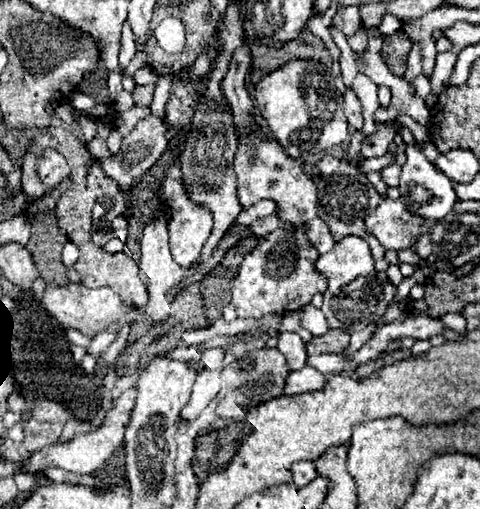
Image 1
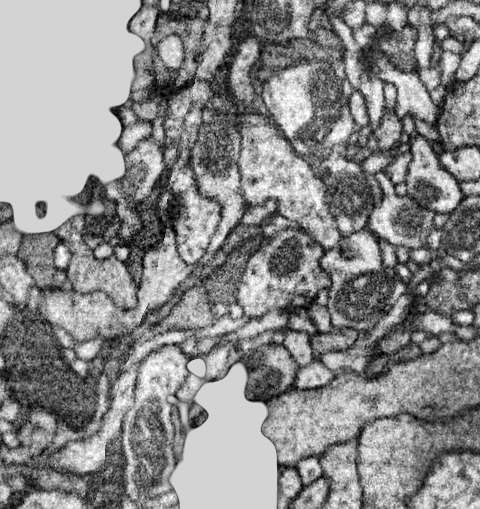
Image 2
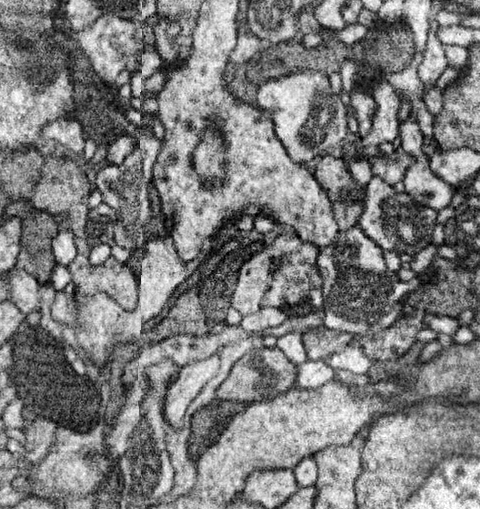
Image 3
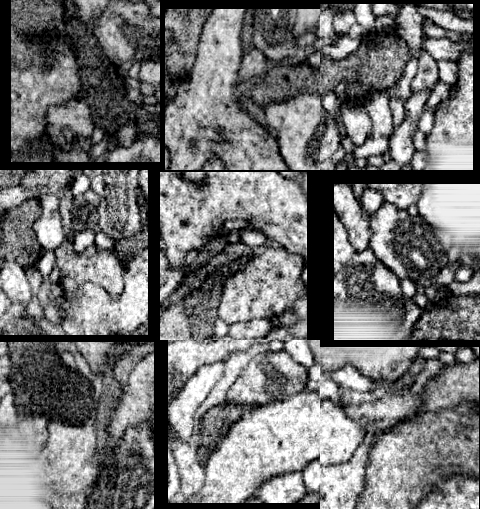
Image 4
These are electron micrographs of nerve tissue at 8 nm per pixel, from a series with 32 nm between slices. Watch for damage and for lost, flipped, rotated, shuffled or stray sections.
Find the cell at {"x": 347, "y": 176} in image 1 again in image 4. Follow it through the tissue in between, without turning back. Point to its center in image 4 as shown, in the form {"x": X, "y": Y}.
{"x": 358, "y": 223}

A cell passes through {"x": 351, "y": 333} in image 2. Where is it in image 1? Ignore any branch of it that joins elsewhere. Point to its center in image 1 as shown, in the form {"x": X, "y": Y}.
{"x": 336, "y": 341}

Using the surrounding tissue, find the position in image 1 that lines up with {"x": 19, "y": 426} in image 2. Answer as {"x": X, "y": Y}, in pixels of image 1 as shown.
{"x": 27, "y": 422}

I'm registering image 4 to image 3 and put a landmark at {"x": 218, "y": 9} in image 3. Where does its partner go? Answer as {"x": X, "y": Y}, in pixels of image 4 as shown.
{"x": 224, "y": 27}

